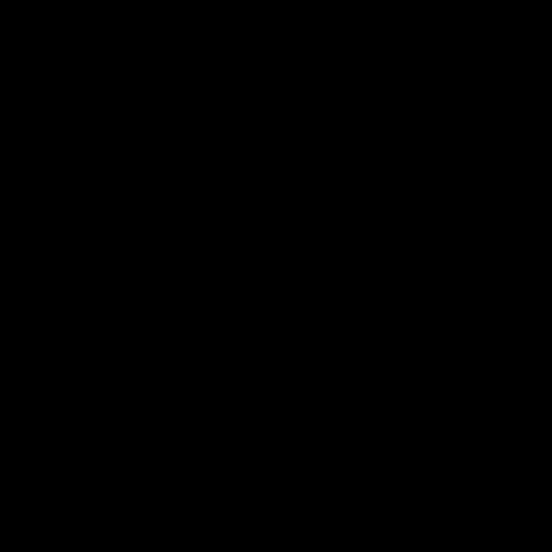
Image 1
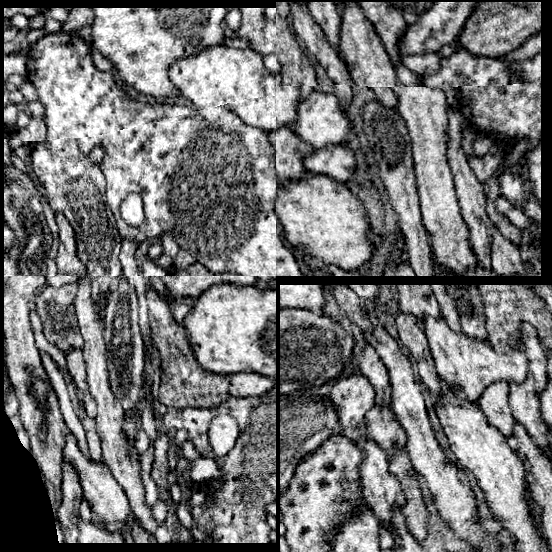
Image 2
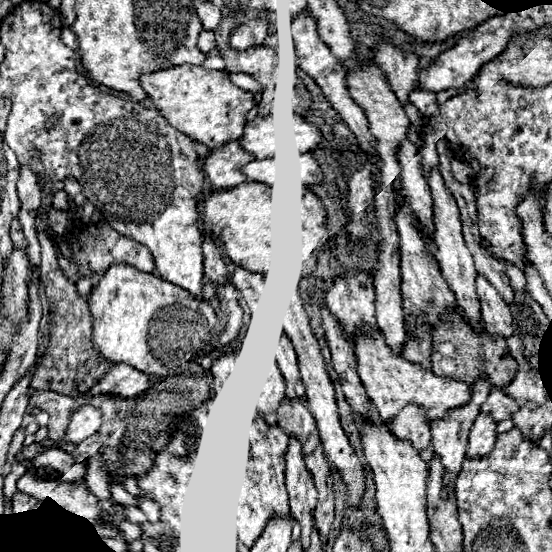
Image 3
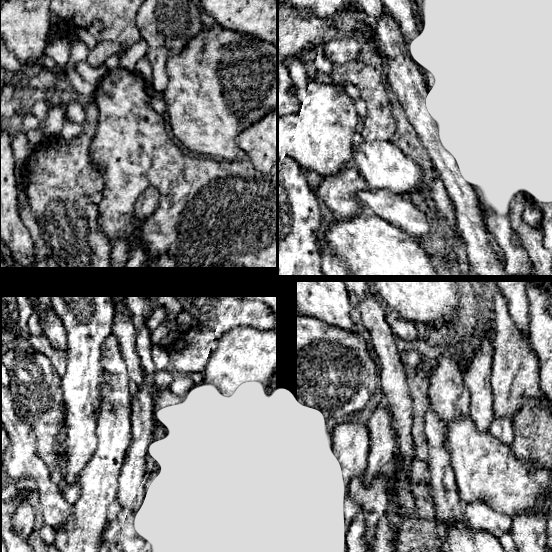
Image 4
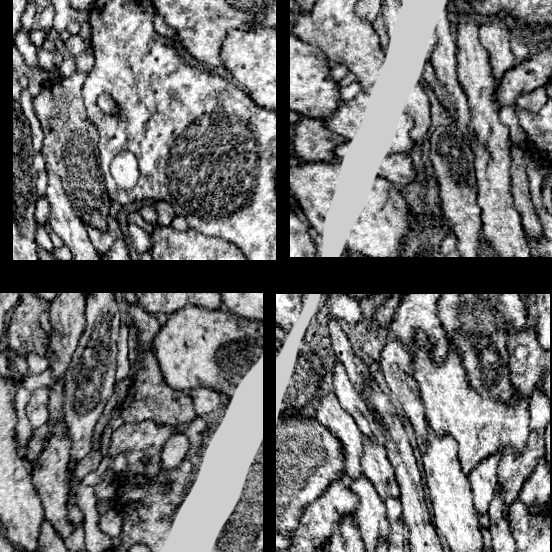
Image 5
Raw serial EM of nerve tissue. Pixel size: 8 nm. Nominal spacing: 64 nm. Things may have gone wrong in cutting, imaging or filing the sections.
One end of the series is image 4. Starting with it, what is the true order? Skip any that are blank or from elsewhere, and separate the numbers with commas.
4, 3, 2, 5

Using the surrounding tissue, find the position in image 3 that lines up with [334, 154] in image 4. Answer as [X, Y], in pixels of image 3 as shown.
[229, 136]

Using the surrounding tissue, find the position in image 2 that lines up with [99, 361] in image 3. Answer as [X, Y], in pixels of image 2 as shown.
[216, 374]

